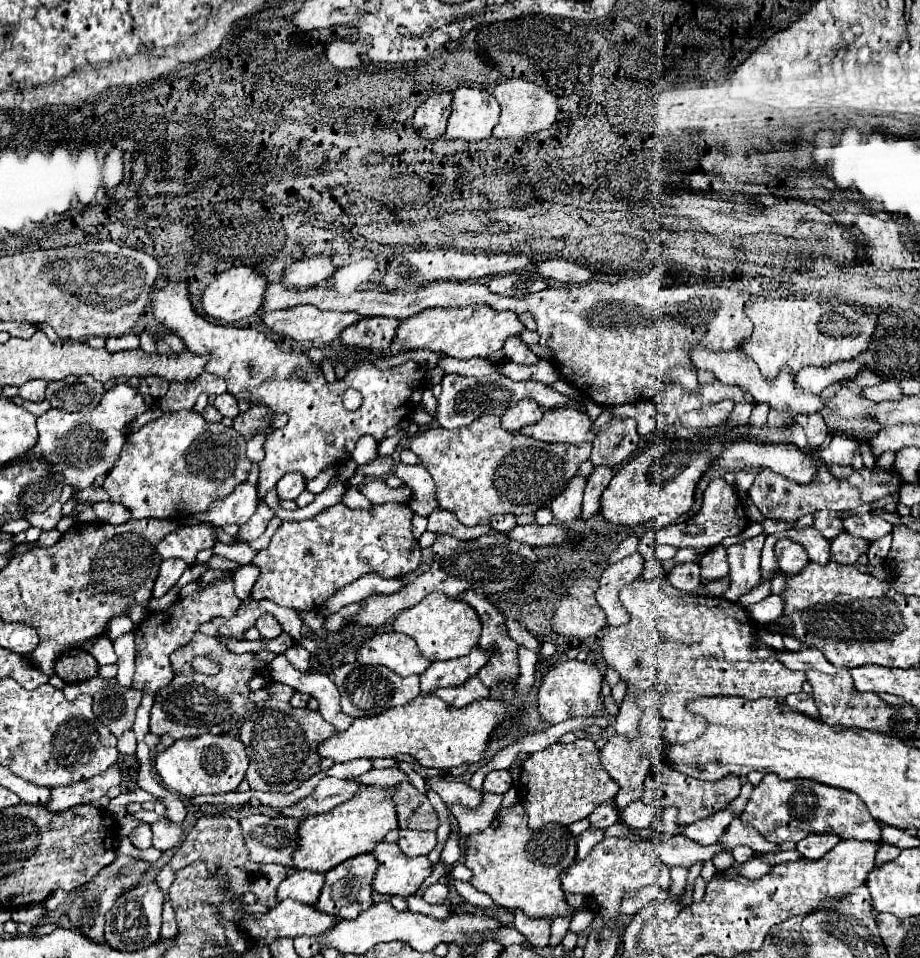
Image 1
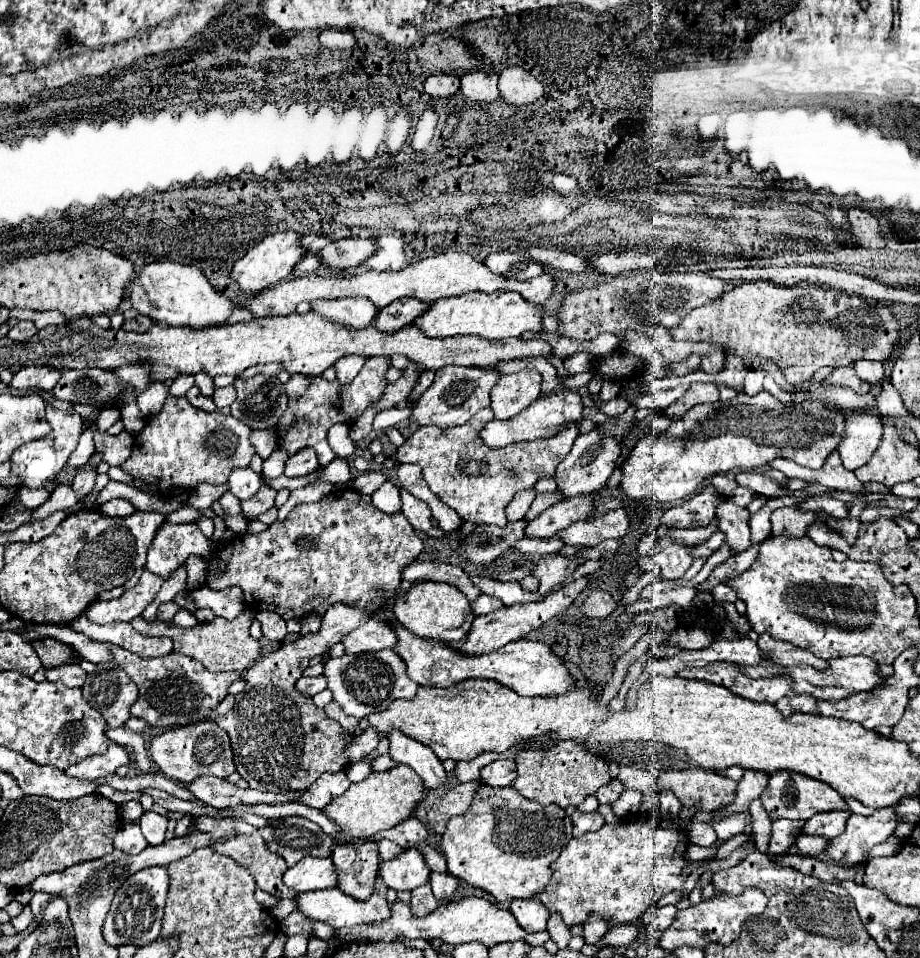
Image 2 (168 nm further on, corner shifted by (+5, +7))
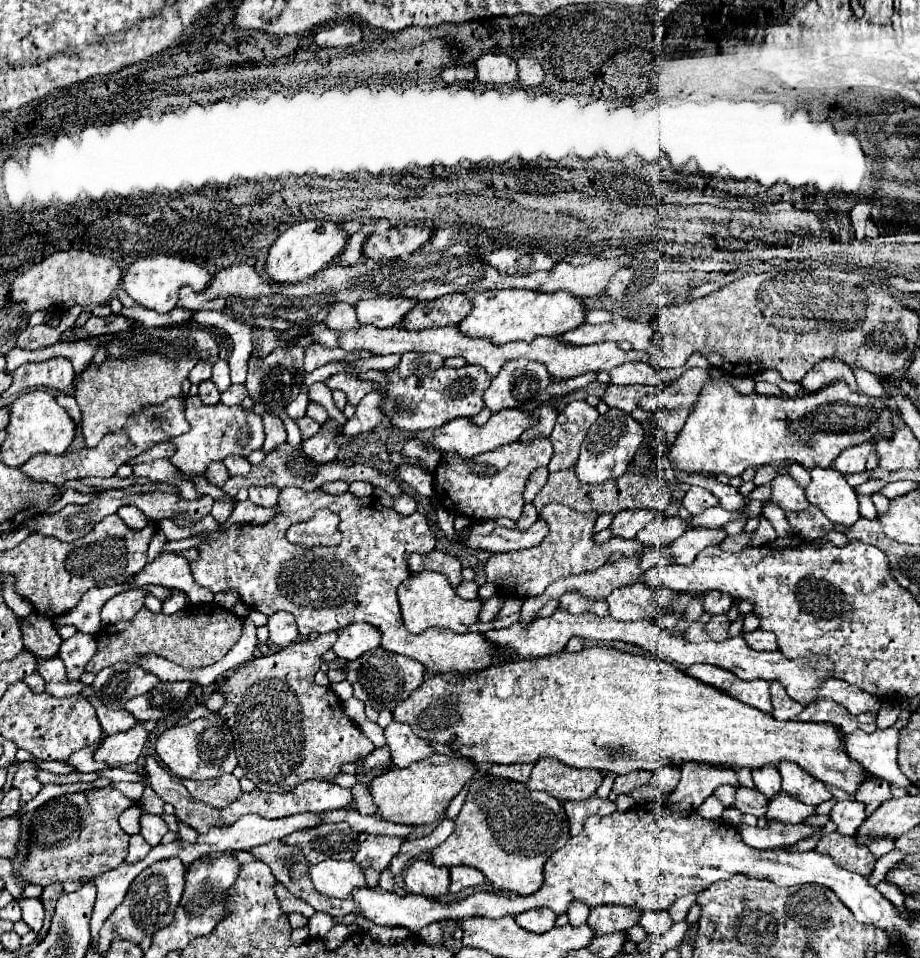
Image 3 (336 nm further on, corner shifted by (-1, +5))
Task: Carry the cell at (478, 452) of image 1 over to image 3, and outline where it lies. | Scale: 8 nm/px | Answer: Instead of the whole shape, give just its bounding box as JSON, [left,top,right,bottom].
[434,437,554,521]

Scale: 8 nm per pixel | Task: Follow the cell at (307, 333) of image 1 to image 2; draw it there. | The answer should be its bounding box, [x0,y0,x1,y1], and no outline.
[314,297,380,329]

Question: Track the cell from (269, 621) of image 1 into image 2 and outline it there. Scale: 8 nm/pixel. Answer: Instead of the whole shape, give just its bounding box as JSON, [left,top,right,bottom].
[256,611,288,641]

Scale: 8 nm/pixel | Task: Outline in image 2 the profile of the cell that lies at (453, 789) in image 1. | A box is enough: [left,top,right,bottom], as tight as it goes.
[386,729,446,789]

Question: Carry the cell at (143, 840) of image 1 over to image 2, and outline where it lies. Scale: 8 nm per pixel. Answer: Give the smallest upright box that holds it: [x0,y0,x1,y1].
[114,823,148,855]

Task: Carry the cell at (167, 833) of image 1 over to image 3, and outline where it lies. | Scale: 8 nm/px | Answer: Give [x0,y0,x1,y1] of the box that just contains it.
[140,815,168,847]

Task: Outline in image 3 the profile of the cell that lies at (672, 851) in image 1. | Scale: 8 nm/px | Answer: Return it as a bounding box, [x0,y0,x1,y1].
[764,793,814,823]

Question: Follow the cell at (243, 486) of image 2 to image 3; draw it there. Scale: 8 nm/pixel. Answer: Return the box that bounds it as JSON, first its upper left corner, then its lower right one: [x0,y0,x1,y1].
[224,455,252,477]

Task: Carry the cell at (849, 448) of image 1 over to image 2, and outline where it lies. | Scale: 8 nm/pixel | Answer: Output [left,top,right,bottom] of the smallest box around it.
[838,413,882,471]

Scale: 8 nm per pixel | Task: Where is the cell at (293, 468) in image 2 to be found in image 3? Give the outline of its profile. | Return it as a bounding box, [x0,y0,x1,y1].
[302,421,340,463]

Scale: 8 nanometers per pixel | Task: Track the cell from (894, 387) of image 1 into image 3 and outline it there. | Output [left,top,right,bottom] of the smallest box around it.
[802,359,858,393]

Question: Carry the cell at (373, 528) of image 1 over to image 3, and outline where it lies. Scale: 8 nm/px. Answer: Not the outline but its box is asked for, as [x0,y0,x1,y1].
[158,487,520,675]

